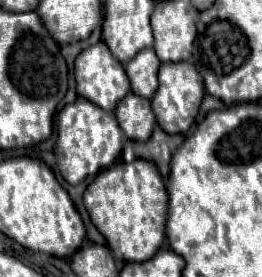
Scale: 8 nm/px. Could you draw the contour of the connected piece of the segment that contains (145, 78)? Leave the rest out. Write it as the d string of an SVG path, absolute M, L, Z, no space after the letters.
M146 48L136 54L126 64L126 74L132 84L132 92L142 98L152 98L158 90L158 68L160 60L152 48Z

